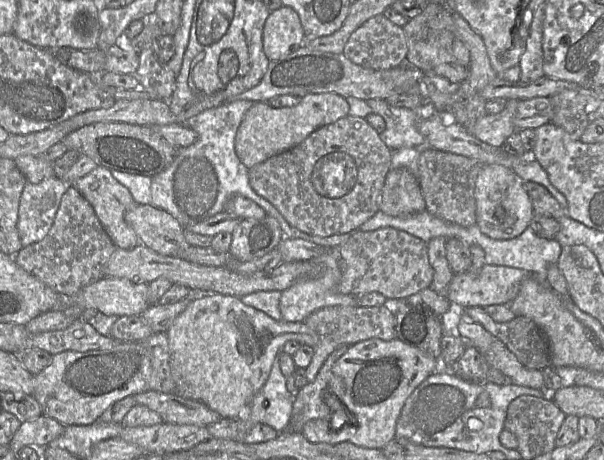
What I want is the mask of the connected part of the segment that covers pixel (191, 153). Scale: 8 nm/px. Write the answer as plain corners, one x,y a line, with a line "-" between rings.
250,100
225,102
191,118
187,126
197,133
197,140
192,145
179,149
173,162
152,178
150,205
169,213
185,228
223,212
231,196
241,195
254,201
267,215
275,218
280,224
284,237
302,239
329,249
338,249
353,232
328,237
306,234
291,226
269,201
259,196
250,186
249,169
241,163
235,152
235,137
245,113
253,104
254,102

